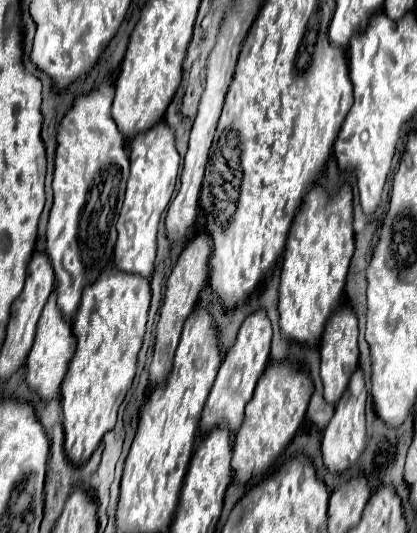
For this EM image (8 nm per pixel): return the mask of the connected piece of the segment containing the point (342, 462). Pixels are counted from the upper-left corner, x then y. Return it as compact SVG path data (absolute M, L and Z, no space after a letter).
M358 367L348 383L348 389L344 391L342 399L336 403L334 407L334 417L330 419L330 423L324 429L322 435L322 455L324 455L324 465L334 471L334 473L342 473L346 471L352 463L356 463L356 459L362 455L364 447L366 447L366 421L364 421L364 405L366 405L366 387L364 387L364 377L362 377L362 369Z

